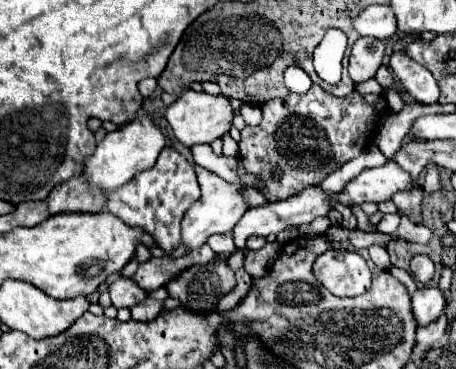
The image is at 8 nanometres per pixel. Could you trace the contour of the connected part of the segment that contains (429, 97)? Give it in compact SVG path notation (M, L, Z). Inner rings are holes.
M394 51L390 57L390 69L402 81L404 89L418 101L418 103L436 103L440 97L438 83L434 75L414 59L410 59L404 51Z

